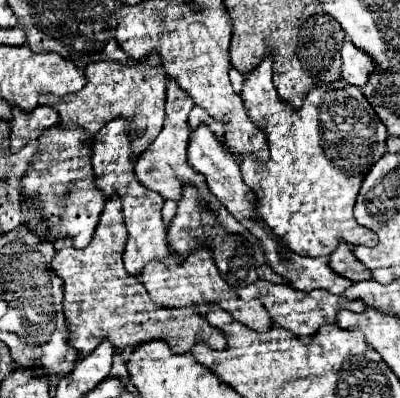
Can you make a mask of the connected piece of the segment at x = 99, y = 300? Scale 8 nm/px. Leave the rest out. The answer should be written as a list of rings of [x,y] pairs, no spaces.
[[[117,197],[105,203],[101,221],[87,249],[77,251],[69,239],[55,243],[53,271],[63,279],[63,313],[69,329],[69,345],[87,357],[103,339],[119,351],[153,339],[161,339],[171,345],[173,353],[189,353],[195,343],[207,343],[211,349],[227,349],[225,335],[211,327],[193,307],[189,309],[163,309],[155,305],[137,277],[131,277],[123,269],[123,249],[127,233],[121,217],[121,201]]]

